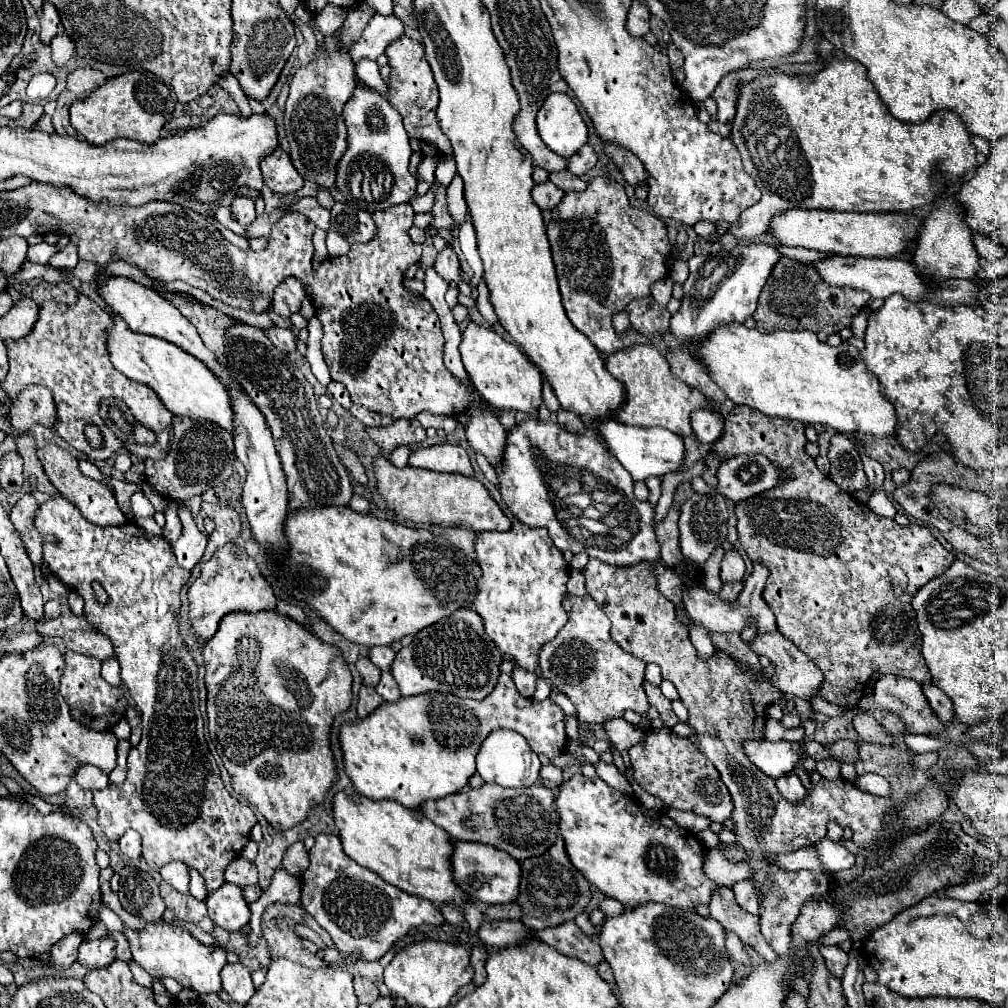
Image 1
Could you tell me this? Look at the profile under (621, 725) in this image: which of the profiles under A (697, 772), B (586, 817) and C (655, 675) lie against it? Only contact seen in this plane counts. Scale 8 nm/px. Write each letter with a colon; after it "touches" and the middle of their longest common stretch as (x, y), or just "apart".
A: touches (641, 740)
B: apart
C: apart

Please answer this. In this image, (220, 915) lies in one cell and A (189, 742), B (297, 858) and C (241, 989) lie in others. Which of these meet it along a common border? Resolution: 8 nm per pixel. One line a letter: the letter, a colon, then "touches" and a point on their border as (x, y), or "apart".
A: touches (217, 888)
B: apart
C: apart

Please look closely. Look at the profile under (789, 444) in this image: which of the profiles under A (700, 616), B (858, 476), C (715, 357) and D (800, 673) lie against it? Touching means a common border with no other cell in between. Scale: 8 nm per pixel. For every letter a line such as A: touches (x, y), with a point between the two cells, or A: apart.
A: touches (763, 590)
B: touches (839, 486)
C: touches (770, 415)
D: touches (805, 655)

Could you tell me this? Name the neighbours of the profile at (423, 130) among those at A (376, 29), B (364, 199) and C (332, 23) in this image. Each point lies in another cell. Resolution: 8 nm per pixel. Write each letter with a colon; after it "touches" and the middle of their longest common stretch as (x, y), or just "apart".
A: touches (392, 41)
B: touches (401, 117)
C: apart

